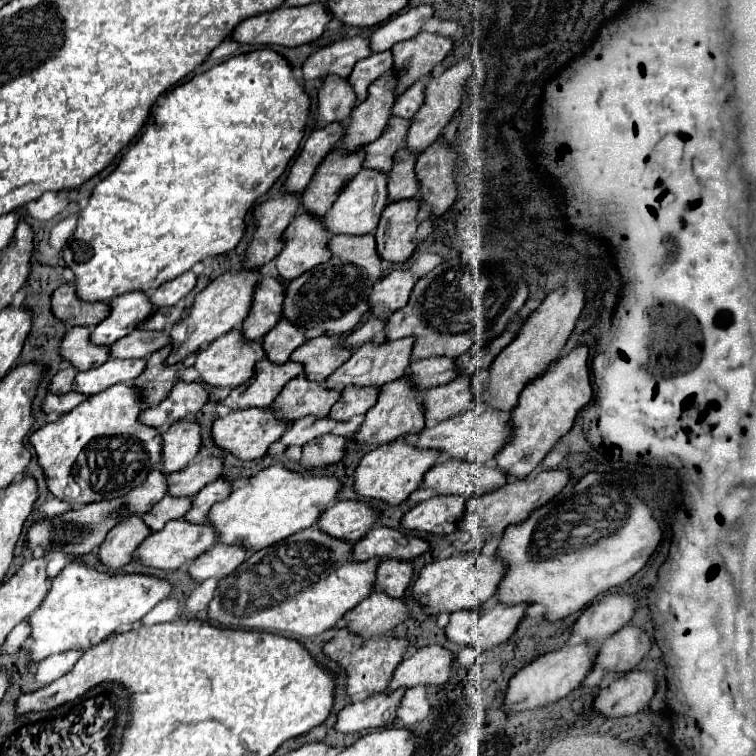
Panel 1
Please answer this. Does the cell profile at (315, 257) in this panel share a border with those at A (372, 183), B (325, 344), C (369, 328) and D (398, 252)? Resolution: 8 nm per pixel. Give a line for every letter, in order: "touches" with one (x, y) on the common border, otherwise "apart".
A: touches (325, 227)
B: apart
C: apart
D: apart

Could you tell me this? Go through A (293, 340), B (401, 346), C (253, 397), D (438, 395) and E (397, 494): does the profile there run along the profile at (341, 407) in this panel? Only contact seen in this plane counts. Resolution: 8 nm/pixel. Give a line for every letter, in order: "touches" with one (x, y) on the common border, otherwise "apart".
A: apart
B: touches (358, 387)
C: apart
D: apart
E: apart

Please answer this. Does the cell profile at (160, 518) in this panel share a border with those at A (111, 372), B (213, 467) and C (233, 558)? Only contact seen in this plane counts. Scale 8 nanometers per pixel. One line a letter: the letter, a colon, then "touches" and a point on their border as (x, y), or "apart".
A: apart
B: touches (178, 496)
C: apart

